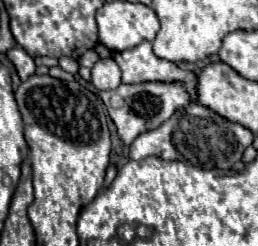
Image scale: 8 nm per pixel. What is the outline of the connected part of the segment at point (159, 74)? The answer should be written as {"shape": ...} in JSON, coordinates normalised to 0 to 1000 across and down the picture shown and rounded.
{"shape":[[[550,167],[519,199],[442,215],[442,248],[473,289],[473,337],[566,337],[566,329],[698,329],[729,362],[736,394],[760,402],[767,305],[698,280],[682,256],[620,240],[589,207],[589,175]]]}

